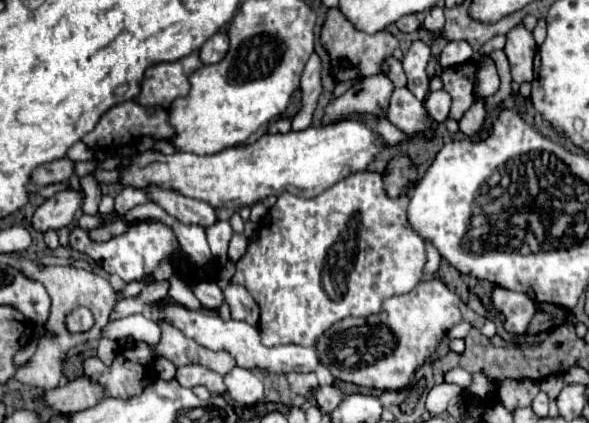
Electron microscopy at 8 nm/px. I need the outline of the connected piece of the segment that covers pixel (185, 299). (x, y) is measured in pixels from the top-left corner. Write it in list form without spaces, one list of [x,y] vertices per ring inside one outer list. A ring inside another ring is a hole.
[[[177,276],[171,277],[168,281],[170,283],[168,295],[172,299],[175,299],[176,303],[180,303],[180,305],[184,305],[192,310],[197,310],[198,307],[199,309],[202,307],[201,303],[194,296],[186,282],[183,282]]]

